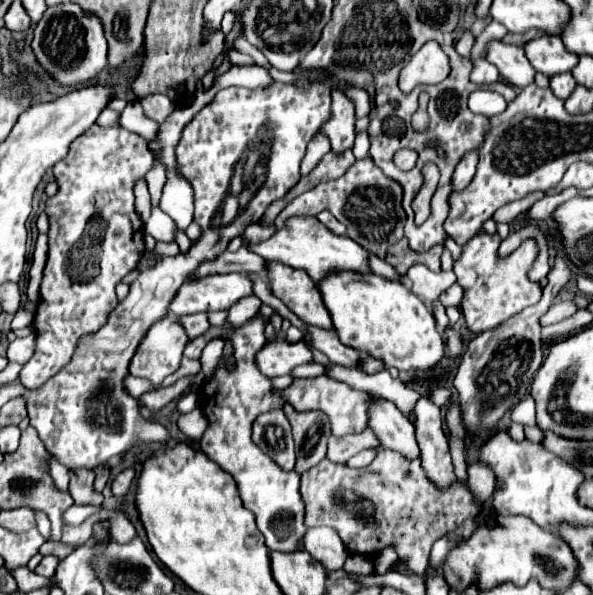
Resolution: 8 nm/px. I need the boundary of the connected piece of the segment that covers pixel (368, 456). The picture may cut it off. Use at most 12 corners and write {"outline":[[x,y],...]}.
{"outline":[[363,451],[351,457],[350,468],[365,467],[377,451]]}

